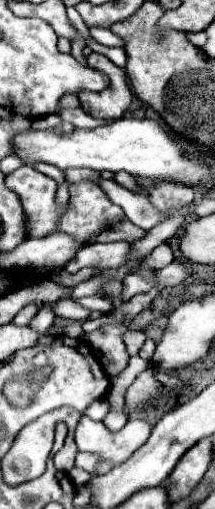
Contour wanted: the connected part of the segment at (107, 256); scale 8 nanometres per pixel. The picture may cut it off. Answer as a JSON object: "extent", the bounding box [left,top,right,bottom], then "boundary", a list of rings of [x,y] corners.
{"extent":[66,241,130,273],"boundary":[[[114,241],[114,243],[90,243],[84,245],[76,259],[66,265],[68,273],[76,273],[82,267],[98,267],[98,269],[114,269],[126,263],[130,253],[130,243]]]}

